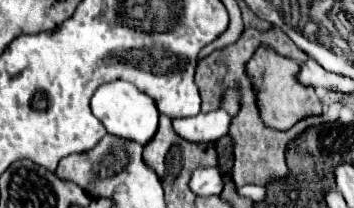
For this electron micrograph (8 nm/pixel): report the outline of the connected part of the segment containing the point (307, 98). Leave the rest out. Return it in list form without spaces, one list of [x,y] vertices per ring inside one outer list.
[[[261,45],[253,59],[247,63],[245,71],[253,83],[253,89],[257,89],[257,107],[261,111],[261,121],[265,123],[265,127],[271,127],[275,131],[287,131],[303,117],[321,113],[321,101],[317,99],[313,87],[301,87],[295,81],[297,69],[299,63],[293,63],[291,59],[277,55],[273,49],[265,45]]]

